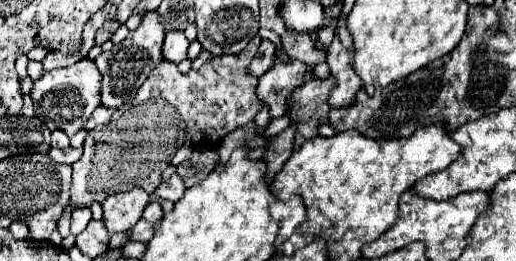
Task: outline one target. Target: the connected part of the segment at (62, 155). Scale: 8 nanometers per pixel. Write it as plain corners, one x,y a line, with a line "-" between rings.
52,148
48,152
48,156
58,162
58,164
74,164
80,156
82,156
82,148
74,150
74,148
66,148
66,150
58,150
58,148

